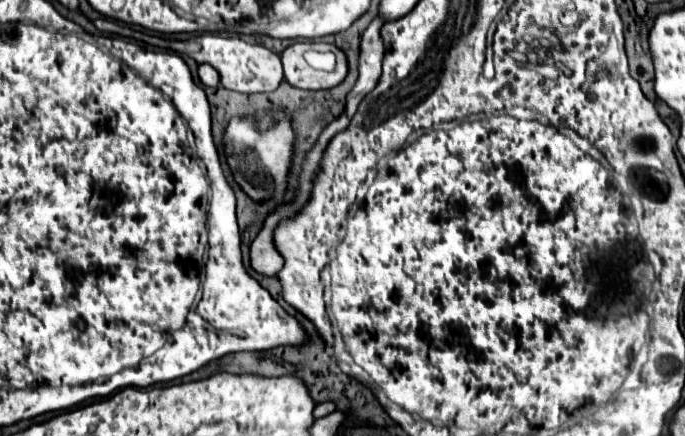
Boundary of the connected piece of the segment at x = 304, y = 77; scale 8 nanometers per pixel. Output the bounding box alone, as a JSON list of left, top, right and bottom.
[281,42,347,90]

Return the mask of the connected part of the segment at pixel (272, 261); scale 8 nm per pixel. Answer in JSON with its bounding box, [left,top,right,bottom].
[251,214,283,276]

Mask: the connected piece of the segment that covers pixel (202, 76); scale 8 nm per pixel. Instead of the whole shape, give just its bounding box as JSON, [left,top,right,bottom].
[199,64,219,86]

